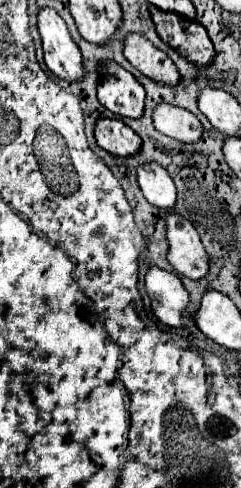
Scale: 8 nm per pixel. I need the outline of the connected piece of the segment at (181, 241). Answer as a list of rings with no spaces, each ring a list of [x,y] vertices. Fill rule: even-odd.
[[[170,214],[168,218],[168,262],[172,268],[190,280],[200,280],[210,270],[210,258],[196,228],[182,216]]]

